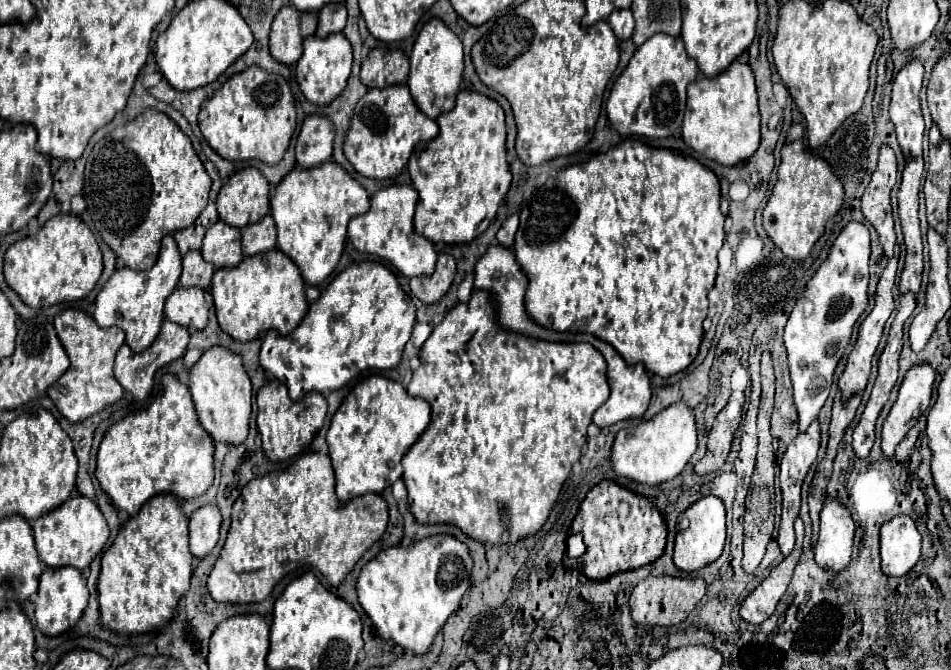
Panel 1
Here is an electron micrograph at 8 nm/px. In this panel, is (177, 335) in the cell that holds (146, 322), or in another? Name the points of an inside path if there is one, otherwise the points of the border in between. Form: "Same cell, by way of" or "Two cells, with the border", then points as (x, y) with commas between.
Two cells, with the border (125, 343), (132, 349), (132, 352), (143, 352), (154, 343), (165, 319)

